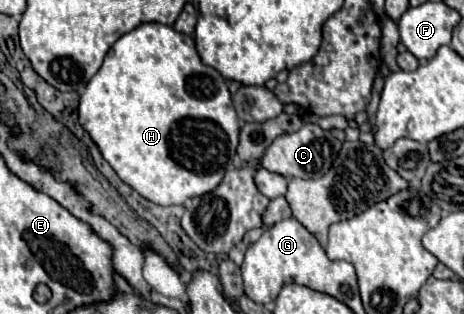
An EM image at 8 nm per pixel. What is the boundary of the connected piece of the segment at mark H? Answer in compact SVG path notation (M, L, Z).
M142 23L136 29L132 29L130 33L122 35L106 53L104 63L100 67L100 71L90 79L90 83L86 85L86 91L80 97L80 105L78 105L78 121L82 125L84 131L88 131L88 135L92 137L92 141L98 145L102 157L110 163L110 167L116 171L116 175L130 185L134 191L138 191L142 197L146 197L152 203L158 205L182 205L188 197L196 197L196 195L204 195L208 191L212 191L224 177L226 165L230 161L230 157L236 153L236 145L238 145L238 117L236 111L232 107L232 97L230 91L226 87L224 77L202 63L196 45L194 45L194 37L192 35L184 35L178 33L174 27L170 25L160 25L160 23Z

